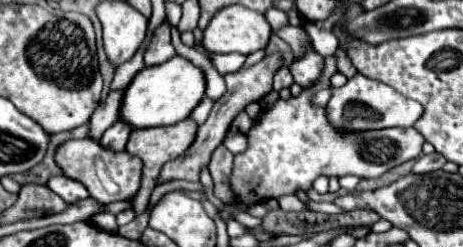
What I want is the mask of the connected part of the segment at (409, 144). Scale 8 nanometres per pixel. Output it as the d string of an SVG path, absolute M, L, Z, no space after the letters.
M335 54L325 58L323 74L307 90L301 90L299 96L287 100L279 98L271 108L261 110L253 120L247 132L247 150L235 154L233 172L229 176L229 188L233 192L231 202L225 202L223 208L217 208L221 220L231 220L235 214L227 208L247 212L251 206L261 204L269 198L281 198L287 194L297 194L299 190L307 192L313 186L313 180L319 176L345 176L355 174L359 178L379 178L387 170L413 160L421 154L425 138L415 128L383 128L383 130L365 130L365 132L345 132L337 130L329 120L327 112L321 106L313 104L313 96L331 86L331 76L337 72Z

